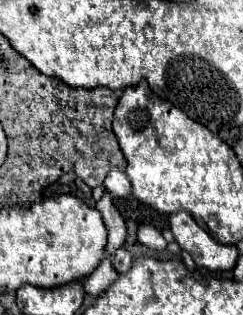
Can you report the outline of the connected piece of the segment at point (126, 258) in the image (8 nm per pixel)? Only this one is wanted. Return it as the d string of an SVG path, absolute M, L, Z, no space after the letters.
M120 248L114 256L112 256L112 264L118 272L126 272L130 266L132 266L132 254L124 248Z

